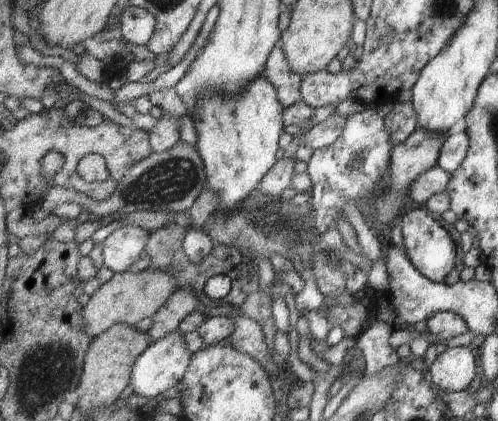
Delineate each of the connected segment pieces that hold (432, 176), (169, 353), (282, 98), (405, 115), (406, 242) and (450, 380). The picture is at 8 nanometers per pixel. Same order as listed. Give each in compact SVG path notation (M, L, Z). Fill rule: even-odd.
M438 166L429 168L423 174L419 174L409 186L407 186L407 196L417 204L425 203L425 200L433 194L444 193L447 182L451 178L451 173L441 170Z
M176 331L167 334L165 338L152 344L150 348L138 359L131 372L131 388L133 393L148 399L157 398L169 388L175 388L179 381L182 381L187 374L187 366L190 360L190 353L187 350L187 342L183 333Z
M278 41L273 46L273 50L267 54L262 76L275 88L279 104L283 108L287 108L301 101L299 93L301 77L289 70L281 49L281 44Z
M395 102L392 111L382 119L382 122L383 130L387 132L391 146L405 142L417 127L415 112L413 112L410 102L406 104Z
M413 208L402 214L398 223L401 226L403 237L403 250L410 264L428 280L435 283L443 283L445 276L453 270L457 259L457 248L452 242L449 234L433 220L428 212L421 208Z
M446 347L428 369L430 385L445 392L466 391L478 369L475 347Z

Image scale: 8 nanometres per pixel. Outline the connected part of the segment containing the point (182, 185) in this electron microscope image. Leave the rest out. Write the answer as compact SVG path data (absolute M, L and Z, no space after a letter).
M177 142L171 150L163 153L152 153L151 156L137 162L135 166L121 178L119 186L111 198L105 201L94 201L93 198L77 192L75 188L61 188L54 183L46 200L43 202L43 208L51 212L61 204L75 203L79 204L83 210L94 213L100 218L112 215L115 212L131 214L135 212L173 212L173 214L185 214L195 202L195 198L203 190L207 190L207 180L204 172L204 166L199 158L196 149L187 142Z

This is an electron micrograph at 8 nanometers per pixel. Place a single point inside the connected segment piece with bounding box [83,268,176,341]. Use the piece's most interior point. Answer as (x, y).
(128, 298)

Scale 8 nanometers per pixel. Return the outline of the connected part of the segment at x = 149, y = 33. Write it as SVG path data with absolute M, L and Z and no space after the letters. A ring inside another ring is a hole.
M131 6L124 10L121 19L122 39L135 46L145 46L154 38L157 18L149 10Z

